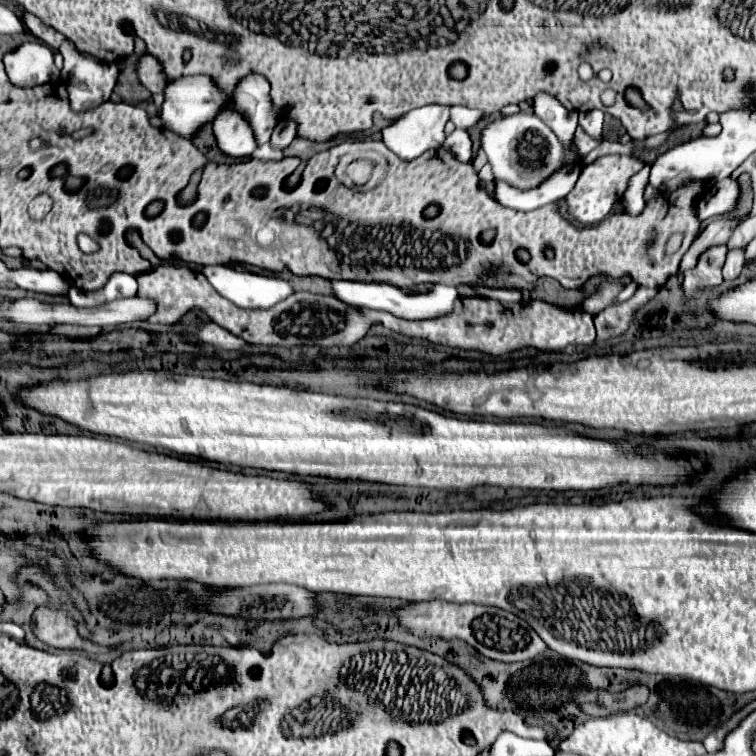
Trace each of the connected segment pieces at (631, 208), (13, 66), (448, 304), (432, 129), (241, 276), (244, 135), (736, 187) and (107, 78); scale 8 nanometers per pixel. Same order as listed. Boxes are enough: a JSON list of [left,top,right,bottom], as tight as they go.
[[620,166,650,214],[4,42,60,86],[332,280,456,320],[382,106,448,160],[202,266,292,308],[212,108,256,158],[698,178,740,220],[60,40,118,112]]

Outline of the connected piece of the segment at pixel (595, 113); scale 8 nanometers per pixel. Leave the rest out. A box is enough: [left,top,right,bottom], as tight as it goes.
[578,110,604,140]

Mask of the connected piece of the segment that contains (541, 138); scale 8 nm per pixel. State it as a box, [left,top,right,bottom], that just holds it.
[482,112,564,190]

